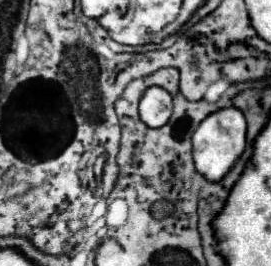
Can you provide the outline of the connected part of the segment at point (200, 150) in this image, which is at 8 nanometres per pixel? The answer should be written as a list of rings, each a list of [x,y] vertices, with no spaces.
[[[233,105],[207,115],[197,127],[197,131],[193,133],[193,161],[195,161],[197,171],[209,181],[219,181],[243,153],[245,133],[247,133],[245,117]]]

